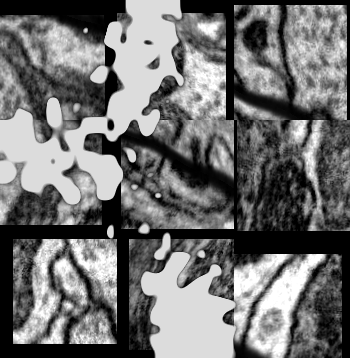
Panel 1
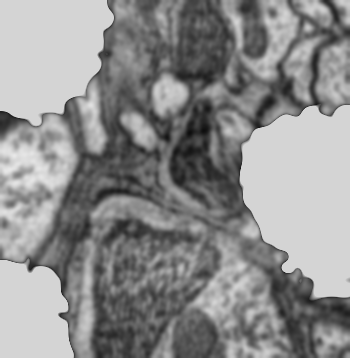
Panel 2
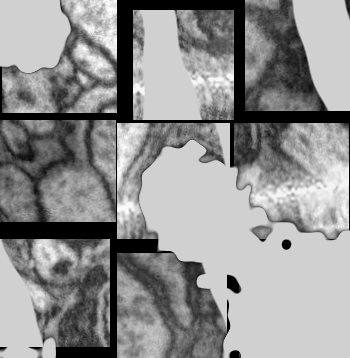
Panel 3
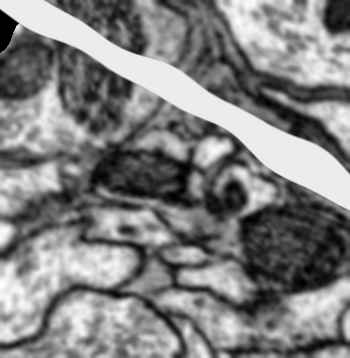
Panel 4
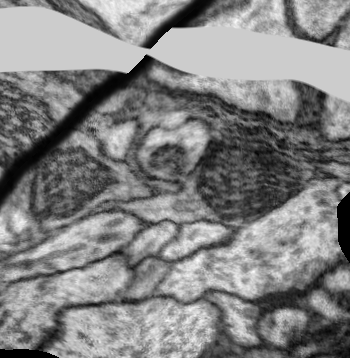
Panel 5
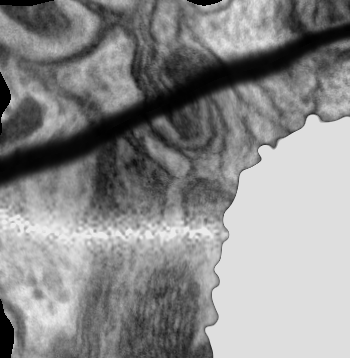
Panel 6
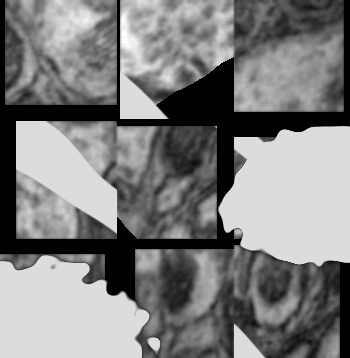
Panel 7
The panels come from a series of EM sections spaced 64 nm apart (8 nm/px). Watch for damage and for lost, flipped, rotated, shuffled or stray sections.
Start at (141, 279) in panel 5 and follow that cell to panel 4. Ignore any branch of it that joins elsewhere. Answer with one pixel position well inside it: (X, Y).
(154, 276)

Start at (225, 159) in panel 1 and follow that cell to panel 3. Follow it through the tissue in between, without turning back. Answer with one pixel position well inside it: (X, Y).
(15, 194)

